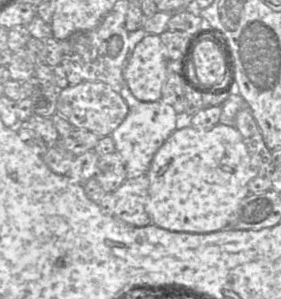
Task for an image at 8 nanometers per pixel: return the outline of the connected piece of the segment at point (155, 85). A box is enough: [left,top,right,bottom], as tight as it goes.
[123,34,175,101]

